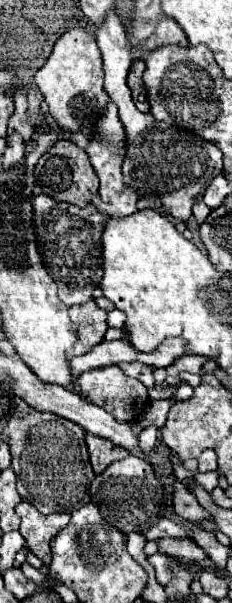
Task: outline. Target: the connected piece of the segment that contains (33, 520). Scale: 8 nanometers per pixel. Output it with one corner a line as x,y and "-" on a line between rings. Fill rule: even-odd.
22,500
16,506
16,512
22,518
20,534
26,538
26,546
32,550
32,554
36,554
48,566
50,560
52,560
50,542
62,528
68,526
70,514
48,514
48,516
42,516
36,510
36,506
26,502
26,500

